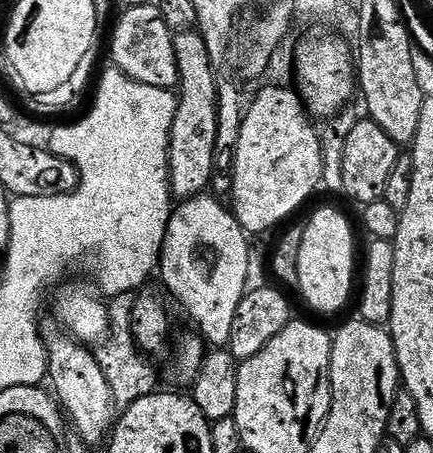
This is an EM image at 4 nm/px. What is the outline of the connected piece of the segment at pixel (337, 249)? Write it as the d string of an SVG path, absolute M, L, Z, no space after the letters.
M325 206L322 210L317 210L309 218L309 223L304 223L303 226L303 244L299 244L299 272L297 273L296 289L301 290L301 294L305 297L305 302L313 310L318 310L321 314L337 314L345 305L349 302L349 293L354 293L355 290L355 278L353 282L353 230L349 227L349 222L340 214L337 210L332 210L331 207Z

